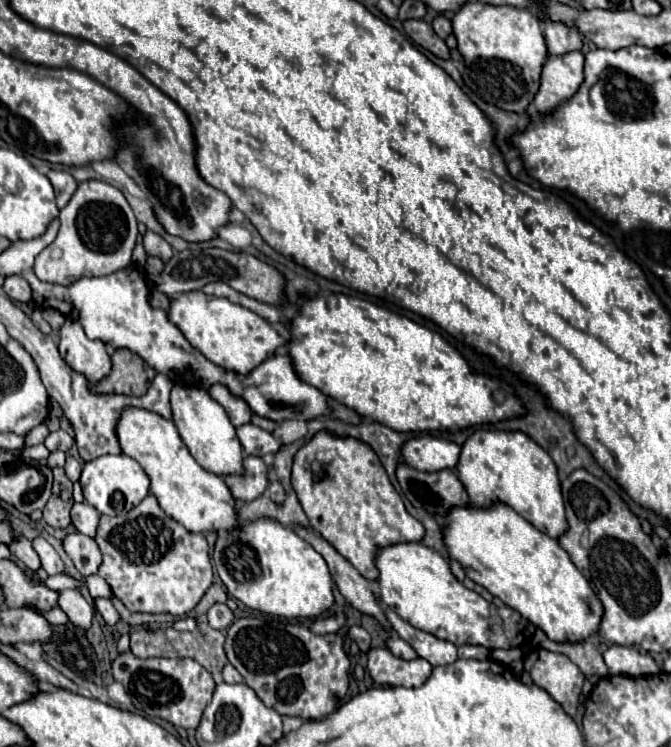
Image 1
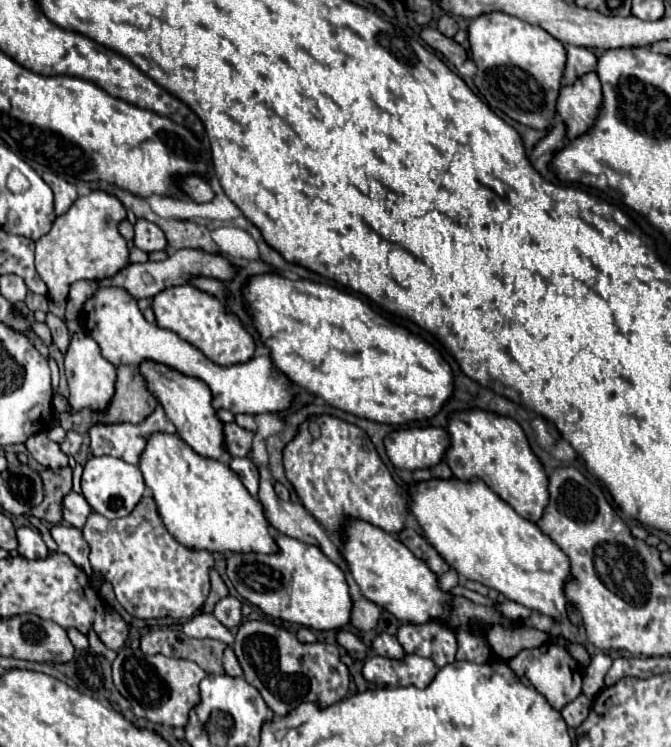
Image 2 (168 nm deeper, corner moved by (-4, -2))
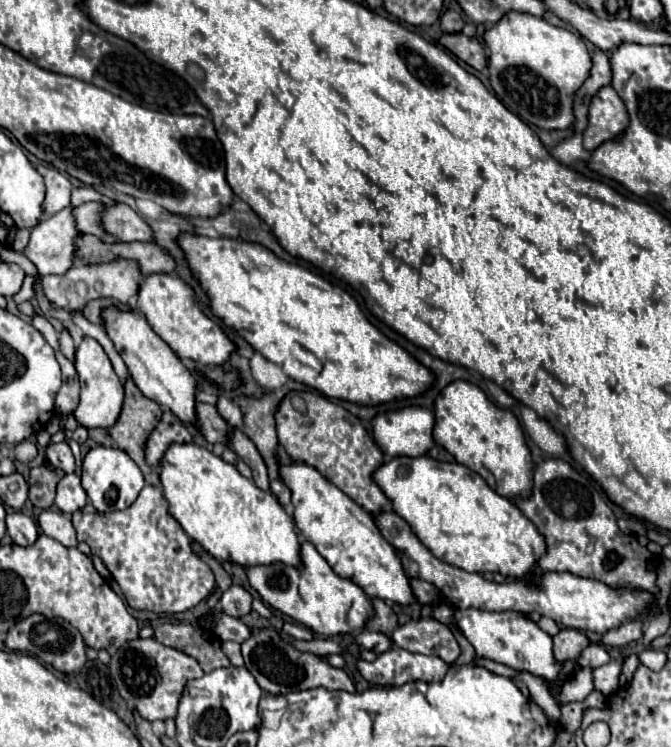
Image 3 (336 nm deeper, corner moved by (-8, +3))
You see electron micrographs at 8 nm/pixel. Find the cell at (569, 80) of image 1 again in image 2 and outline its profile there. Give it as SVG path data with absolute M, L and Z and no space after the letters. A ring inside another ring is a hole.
M586 72L574 84L560 88L556 100L556 112L566 124L568 140L574 140L592 126L600 102L602 102L602 90L596 72Z

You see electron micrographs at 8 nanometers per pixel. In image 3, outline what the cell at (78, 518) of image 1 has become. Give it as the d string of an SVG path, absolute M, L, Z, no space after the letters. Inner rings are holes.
M70 473L70 475L64 475L58 483L58 489L56 489L56 501L54 505L66 513L66 515L72 515L76 509L82 509L86 505L86 491L82 489L80 485L80 477L76 473Z

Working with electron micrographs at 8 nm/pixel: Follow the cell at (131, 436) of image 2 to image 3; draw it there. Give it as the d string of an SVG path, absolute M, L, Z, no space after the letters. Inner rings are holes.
M164 411L160 423L156 425L146 443L148 465L160 467L160 461L172 443L190 443L190 441L192 433L188 431L188 427L172 411Z

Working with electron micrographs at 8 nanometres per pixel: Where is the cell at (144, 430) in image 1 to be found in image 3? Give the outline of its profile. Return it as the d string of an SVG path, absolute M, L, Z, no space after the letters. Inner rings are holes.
M194 443L170 445L160 465L160 479L164 487L164 497L170 503L172 517L176 517L176 521L182 525L190 539L194 539L204 551L208 551L218 561L230 561L242 567L272 563L284 563L296 569L302 567L300 539L294 533L294 521L286 513L286 509L276 501L272 493L260 491L254 485L254 481L242 477L234 465L224 463L212 451L198 447Z

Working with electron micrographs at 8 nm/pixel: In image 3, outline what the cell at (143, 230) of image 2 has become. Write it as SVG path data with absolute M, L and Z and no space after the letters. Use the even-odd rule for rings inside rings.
M104 205L102 227L108 235L120 241L152 241L152 229L148 223L128 205Z

